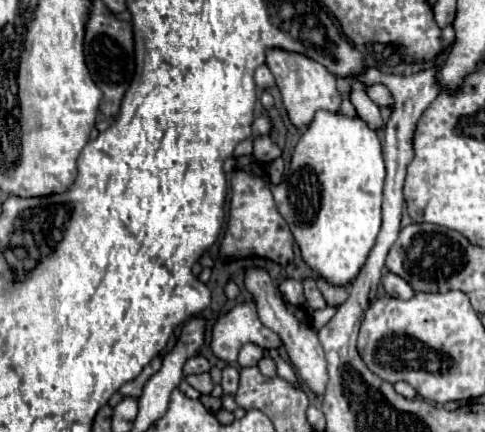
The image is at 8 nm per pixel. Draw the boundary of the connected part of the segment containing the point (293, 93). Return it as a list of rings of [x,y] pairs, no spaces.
[[[271,47],[265,51],[267,53],[267,67],[271,69],[275,81],[277,81],[277,87],[283,95],[283,105],[289,113],[289,119],[295,127],[299,129],[305,129],[311,121],[313,121],[313,115],[315,111],[319,109],[325,109],[325,111],[339,111],[339,91],[345,97],[349,98],[351,78],[349,77],[333,77],[333,73],[325,71],[325,67],[321,67],[321,63],[309,59],[307,55],[301,55],[301,53],[291,53],[291,51],[285,51],[285,49],[277,49],[277,47]]]

